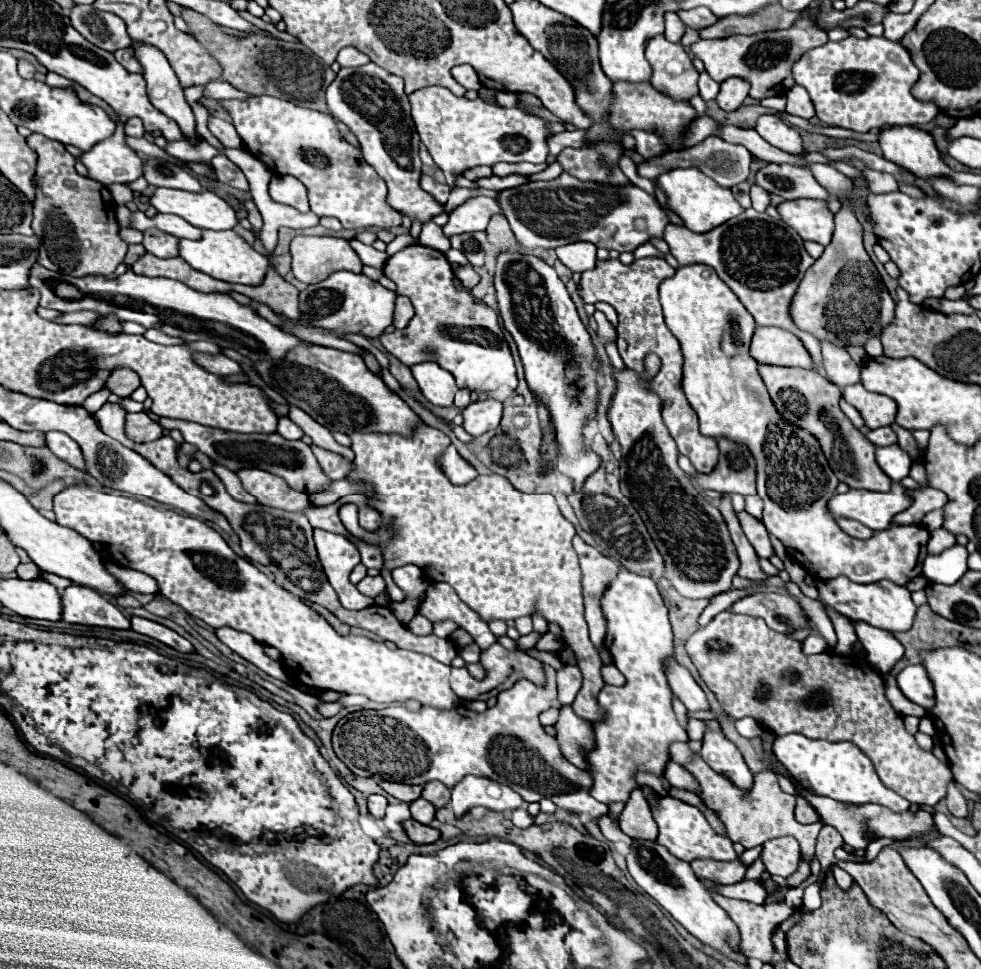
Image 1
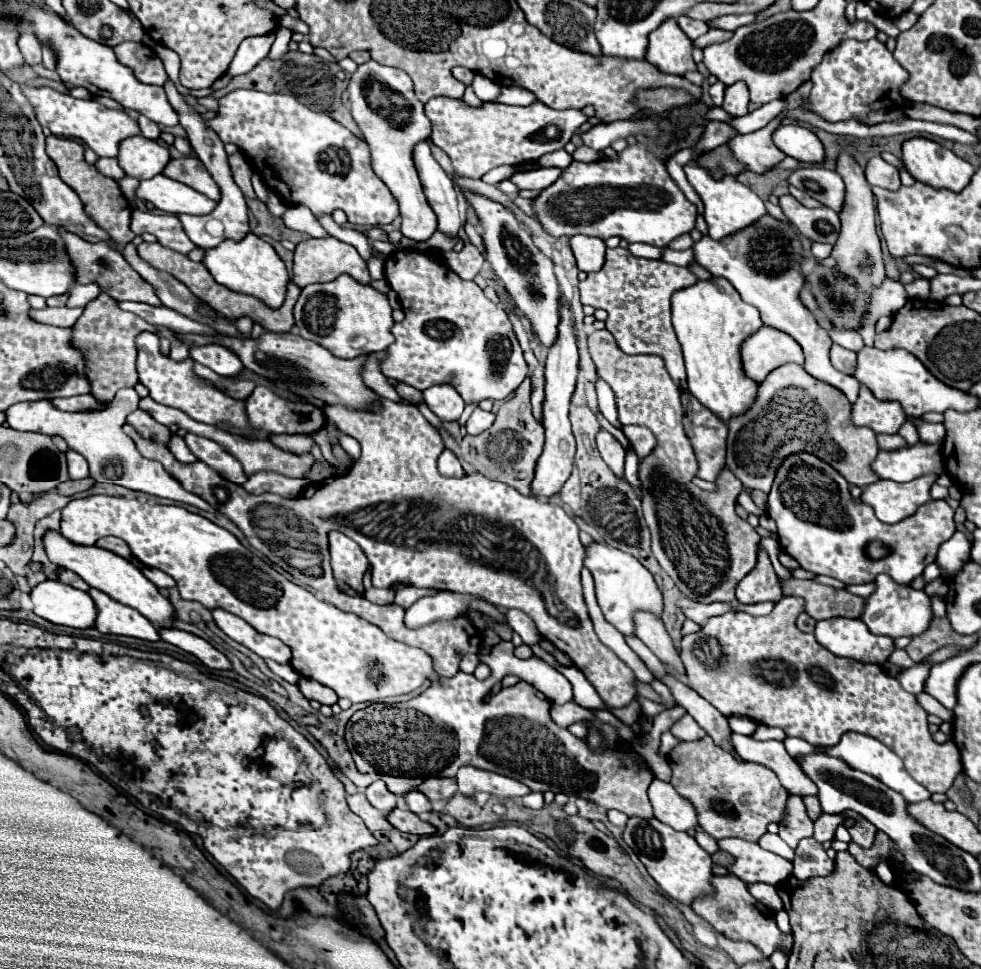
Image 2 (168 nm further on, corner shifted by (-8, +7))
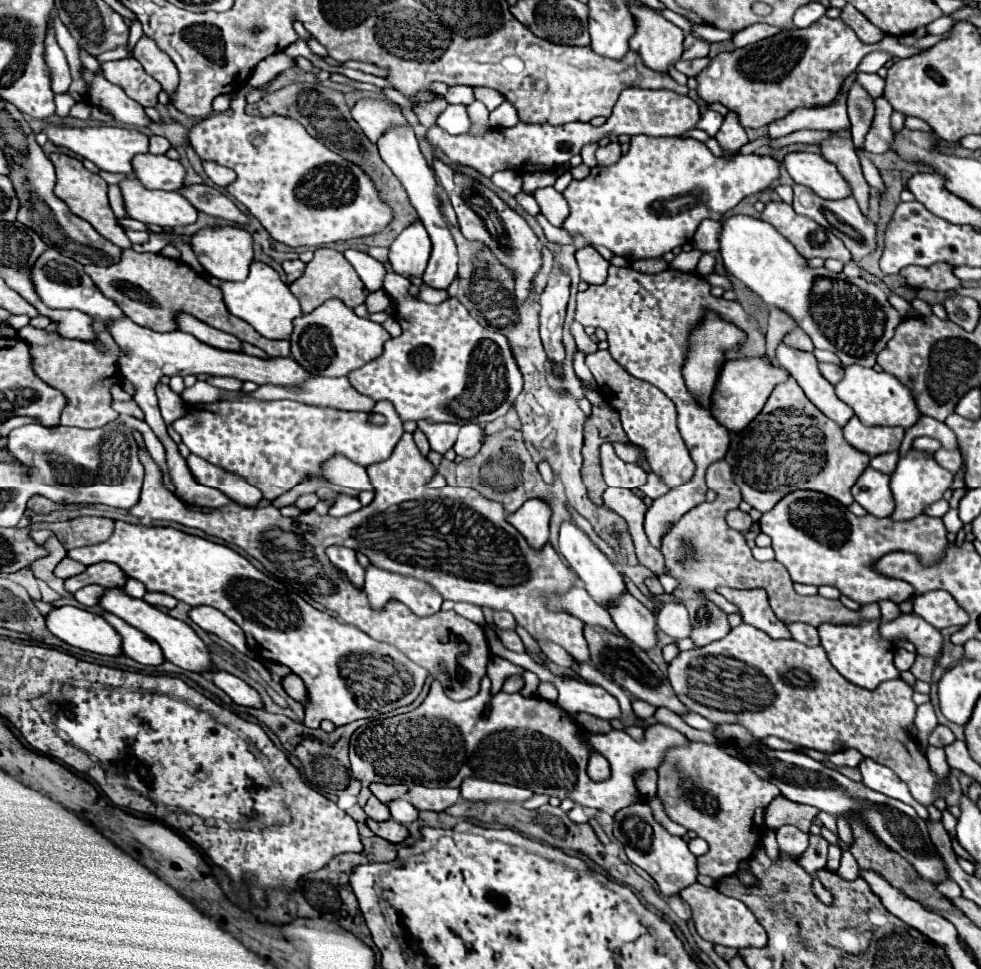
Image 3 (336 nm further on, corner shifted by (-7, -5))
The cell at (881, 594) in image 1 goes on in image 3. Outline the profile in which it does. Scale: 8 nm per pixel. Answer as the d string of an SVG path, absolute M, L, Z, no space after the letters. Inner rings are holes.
M900 613L892 621L880 621L880 637L886 641L910 641L916 653L936 657L942 651L940 631L916 613Z

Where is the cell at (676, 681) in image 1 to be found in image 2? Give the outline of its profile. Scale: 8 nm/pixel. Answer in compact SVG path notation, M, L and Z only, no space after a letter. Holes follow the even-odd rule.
M635 613L635 635L665 663L673 665L679 673L685 673L679 653L673 647L669 633L663 627L659 617L651 617L651 613Z

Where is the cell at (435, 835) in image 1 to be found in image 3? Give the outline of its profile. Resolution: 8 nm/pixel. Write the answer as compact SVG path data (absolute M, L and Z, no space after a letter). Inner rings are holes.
M368 821L368 827L382 839L388 839L392 843L402 843L408 839L408 829L396 821L382 821L382 823L376 823L376 821Z

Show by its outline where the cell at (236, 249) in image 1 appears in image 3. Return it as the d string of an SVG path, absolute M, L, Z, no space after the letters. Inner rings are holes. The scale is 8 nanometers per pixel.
M252 261L250 273L244 281L220 281L220 291L228 311L248 321L260 335L268 339L288 339L292 333L292 321L302 315L298 299L294 299L280 275L262 261Z

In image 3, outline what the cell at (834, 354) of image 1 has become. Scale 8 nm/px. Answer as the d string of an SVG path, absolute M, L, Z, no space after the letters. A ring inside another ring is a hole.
M820 363L818 367L820 367L820 373L822 373L832 385L836 385L836 383L844 377L844 367L840 367L840 365L834 365L834 363Z

